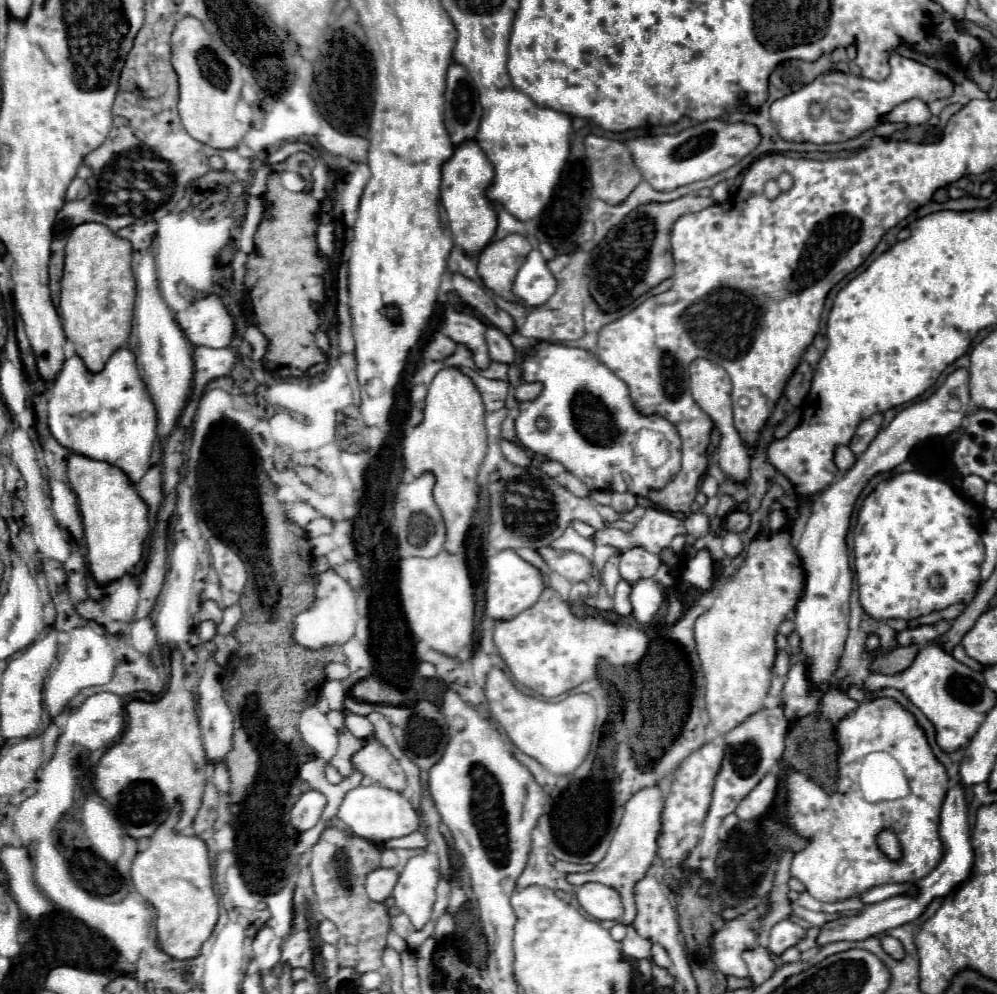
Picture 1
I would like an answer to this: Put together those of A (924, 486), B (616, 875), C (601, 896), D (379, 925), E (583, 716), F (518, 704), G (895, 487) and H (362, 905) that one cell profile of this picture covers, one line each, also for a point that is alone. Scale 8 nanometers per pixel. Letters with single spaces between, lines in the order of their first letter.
A G
B
C
D H
E F

